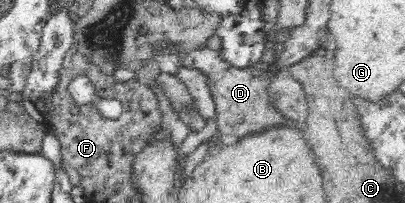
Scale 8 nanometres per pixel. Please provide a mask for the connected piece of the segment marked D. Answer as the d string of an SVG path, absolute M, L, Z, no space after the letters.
M207 48L194 50L186 55L179 56L184 67L194 69L197 67L203 71L208 80L214 101L215 113L218 123L218 133L234 133L236 137L246 137L274 129L277 127L296 127L296 121L292 121L275 108L271 102L268 87L270 68L268 71L258 71L254 65L246 67L230 66L219 51L211 51Z

